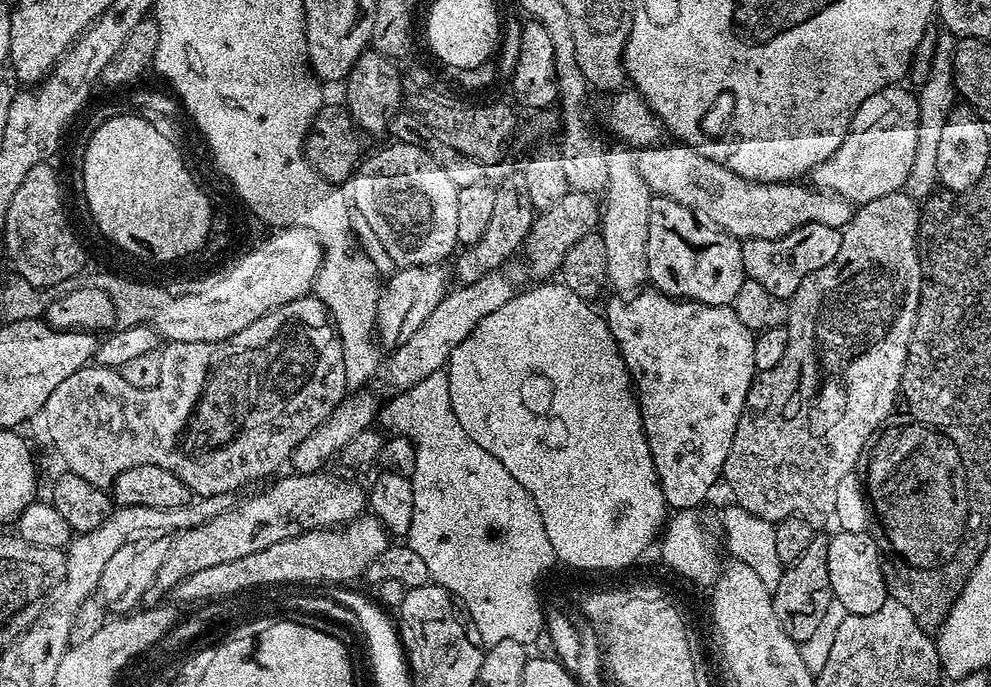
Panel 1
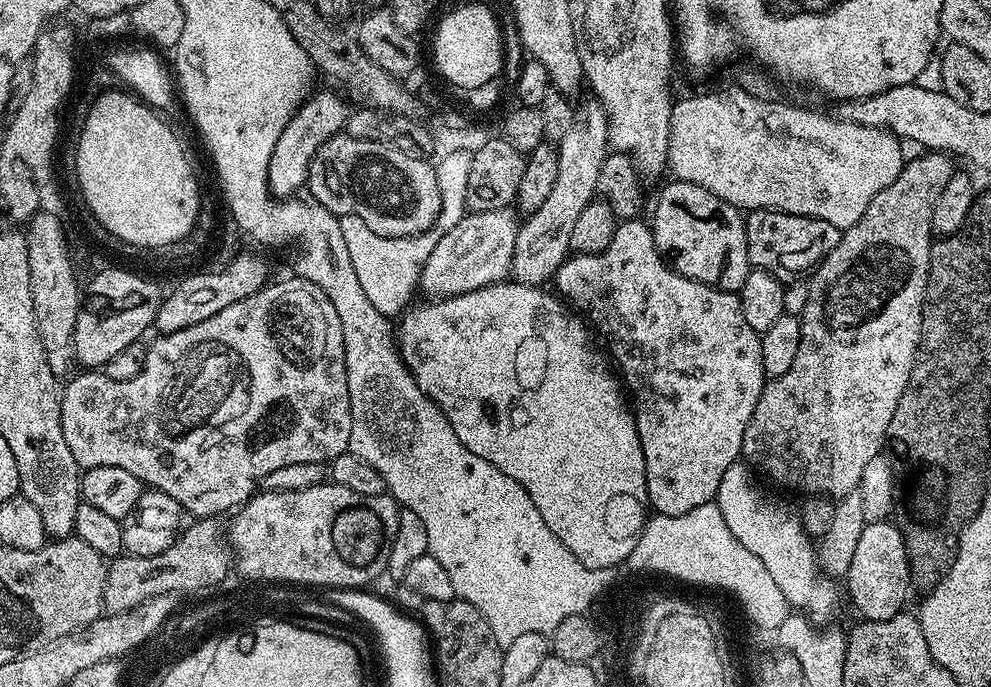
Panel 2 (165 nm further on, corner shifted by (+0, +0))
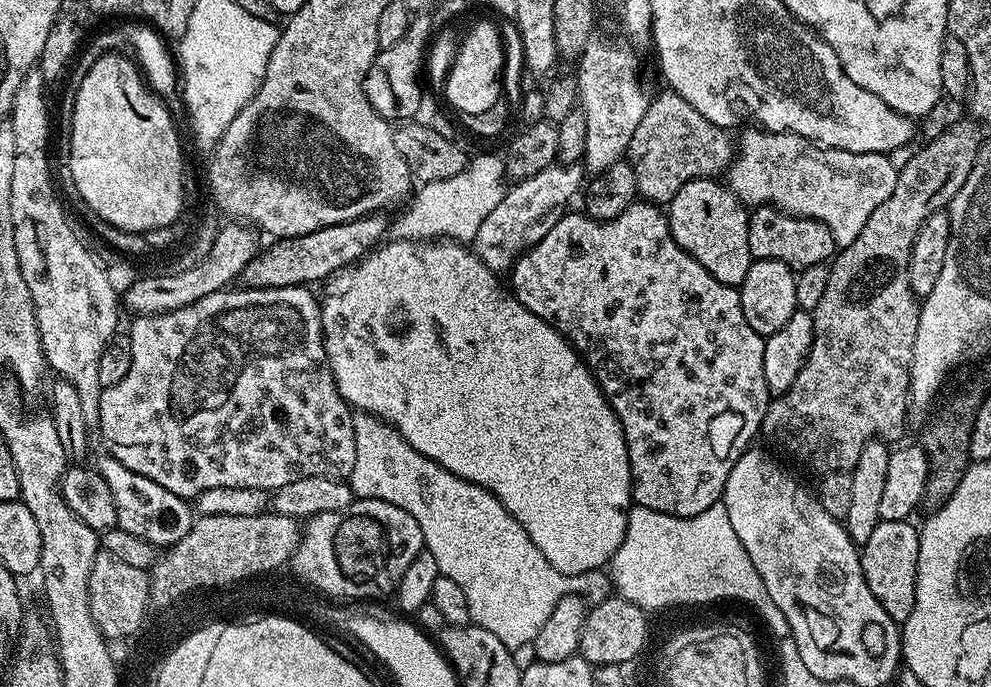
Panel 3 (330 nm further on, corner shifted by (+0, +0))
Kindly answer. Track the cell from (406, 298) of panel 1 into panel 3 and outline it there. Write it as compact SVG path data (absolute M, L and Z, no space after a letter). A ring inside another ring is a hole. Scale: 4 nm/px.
M557 162L530 178L513 183L505 191L504 200L498 202L498 206L494 206L490 214L486 214L486 222L478 226L474 241L476 257L493 272L507 273L527 248L546 238L554 222L558 222L571 205L568 203L575 196L577 199L585 180L585 169L579 163L564 165Z

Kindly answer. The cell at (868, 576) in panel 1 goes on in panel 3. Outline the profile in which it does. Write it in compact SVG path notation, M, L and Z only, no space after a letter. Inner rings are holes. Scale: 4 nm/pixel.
M881 520L878 526L874 526L874 534L870 534L860 548L866 586L870 586L874 598L882 602L882 610L886 610L886 614L897 622L910 618L910 610L914 610L919 545L920 534L915 523L912 525L908 520Z

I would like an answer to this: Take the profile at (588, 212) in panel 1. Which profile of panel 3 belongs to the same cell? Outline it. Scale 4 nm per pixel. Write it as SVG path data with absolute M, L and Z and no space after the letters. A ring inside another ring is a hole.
M663 91L651 97L651 104L634 131L626 153L627 162L634 170L637 193L657 206L671 202L686 182L719 177L734 155L733 137L731 140L725 129L702 118L677 92Z

